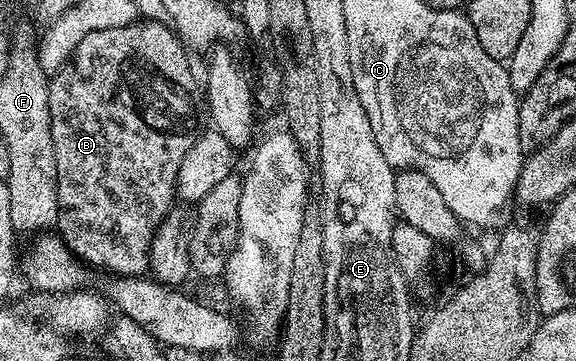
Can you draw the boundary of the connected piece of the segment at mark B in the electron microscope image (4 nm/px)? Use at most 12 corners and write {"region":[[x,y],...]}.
{"region":[[143,19],[49,77],[57,231],[141,277],[195,135],[188,50]]}

